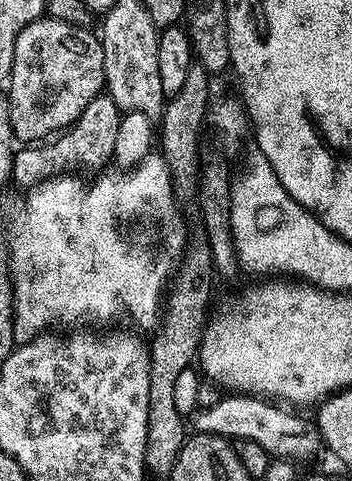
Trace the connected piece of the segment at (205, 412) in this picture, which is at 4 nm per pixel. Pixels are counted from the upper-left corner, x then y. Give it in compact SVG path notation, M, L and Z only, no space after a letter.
M228 394L210 408L199 409L193 417L197 433L218 435L229 440L248 439L280 460L299 462L314 455L322 446L319 427L311 419L286 412L285 407L256 395Z

